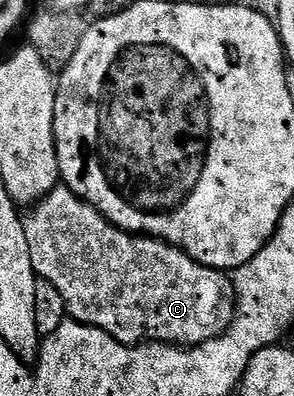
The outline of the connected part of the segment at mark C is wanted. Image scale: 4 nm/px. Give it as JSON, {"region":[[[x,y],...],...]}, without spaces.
{"region":[[[61,183],[55,189],[51,189],[40,201],[27,210],[23,218],[26,231],[26,243],[30,246],[30,263],[34,267],[37,278],[41,281],[54,283],[58,287],[58,295],[62,295],[62,303],[66,303],[66,311],[71,320],[79,321],[81,325],[98,327],[106,331],[109,337],[118,339],[123,345],[139,345],[141,343],[163,343],[165,345],[201,345],[215,337],[223,337],[236,318],[236,299],[232,292],[232,282],[227,272],[211,269],[202,263],[198,263],[190,255],[186,255],[178,247],[167,245],[165,241],[159,241],[156,237],[146,237],[138,233],[127,233],[119,229],[114,223],[110,223],[89,201],[85,201]]]}

